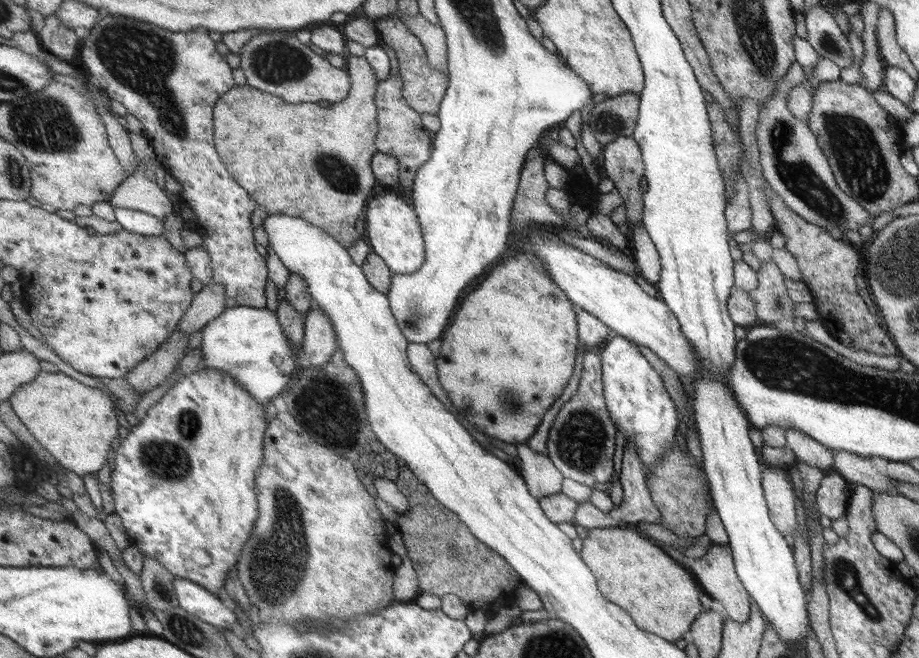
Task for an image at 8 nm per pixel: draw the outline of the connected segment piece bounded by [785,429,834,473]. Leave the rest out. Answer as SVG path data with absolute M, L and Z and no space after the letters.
M786 429L785 438L788 448L792 449L798 461L814 465L827 473L833 471L834 454L825 445L798 430Z

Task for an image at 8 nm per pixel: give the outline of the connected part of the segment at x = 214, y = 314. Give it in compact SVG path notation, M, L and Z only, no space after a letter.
M210 282L200 292L194 294L193 306L190 306L188 312L184 314L176 331L180 334L198 332L205 323L218 318L227 307L226 288Z

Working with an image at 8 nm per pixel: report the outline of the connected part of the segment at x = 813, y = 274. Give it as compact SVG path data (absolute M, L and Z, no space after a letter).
M768 184L764 193L770 199L770 211L776 219L777 231L784 238L783 246L788 249L802 272L804 284L814 294L814 305L817 308L820 322L842 346L848 346L854 352L870 352L876 356L899 354L897 345L885 327L882 327L876 316L870 312L868 304L860 297L854 277L859 272L860 254L857 248L847 245L842 240L834 239L826 229L806 222L801 216L790 210L784 201Z

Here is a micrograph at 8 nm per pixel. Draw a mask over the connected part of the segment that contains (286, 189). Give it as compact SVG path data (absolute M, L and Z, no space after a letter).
M352 55L349 59L348 72L350 73L350 83L352 84L352 90L348 96L340 102L334 103L330 107L320 106L318 103L302 103L302 104L290 104L289 101L282 100L281 97L272 96L268 92L262 92L257 88L252 88L248 83L240 84L237 87L232 87L225 95L222 95L217 100L216 106L213 108L213 119L216 125L216 147L217 152L221 155L221 161L224 162L225 168L228 169L234 180L237 180L238 184L241 184L242 188L253 196L255 201L258 201L259 206L266 210L268 214L280 213L283 215L290 215L293 217L302 217L304 220L309 221L310 224L317 225L318 228L325 229L330 236L335 237L338 241L341 241L346 248L350 248L355 242L358 242L360 236L356 232L356 220L360 218L360 214L364 212L366 208L366 200L372 198L372 192L374 192L374 186L376 186L375 173L372 168L372 159L374 154L378 152L377 138L378 138L378 108L376 108L377 94L376 84L381 81L376 78L376 72L374 68L370 66L370 63L363 56Z

